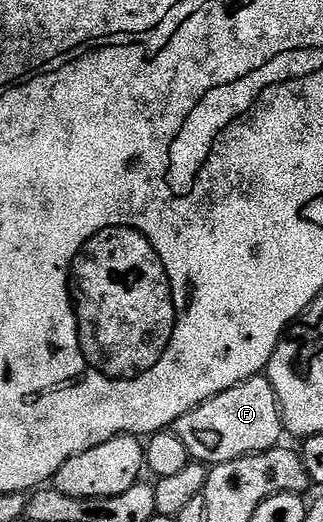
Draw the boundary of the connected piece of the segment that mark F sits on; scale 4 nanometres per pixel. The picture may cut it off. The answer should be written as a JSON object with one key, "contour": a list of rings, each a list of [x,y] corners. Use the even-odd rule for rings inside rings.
{"contour":[[[262,374],[248,378],[244,383],[196,406],[196,410],[184,414],[172,425],[172,431],[180,442],[184,442],[184,450],[188,450],[191,461],[207,466],[277,448],[281,441],[278,439],[284,436],[278,399],[269,380]]]}

